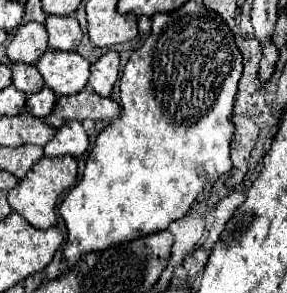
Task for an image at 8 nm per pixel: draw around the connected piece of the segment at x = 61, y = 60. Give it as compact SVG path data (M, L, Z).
M49 49L41 55L37 69L45 81L45 87L58 96L79 93L89 79L89 61L79 53Z

